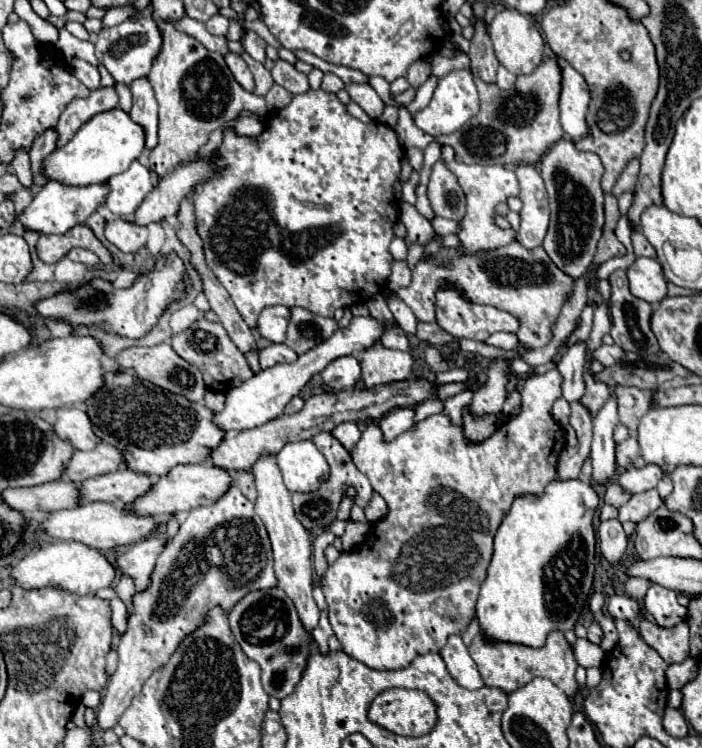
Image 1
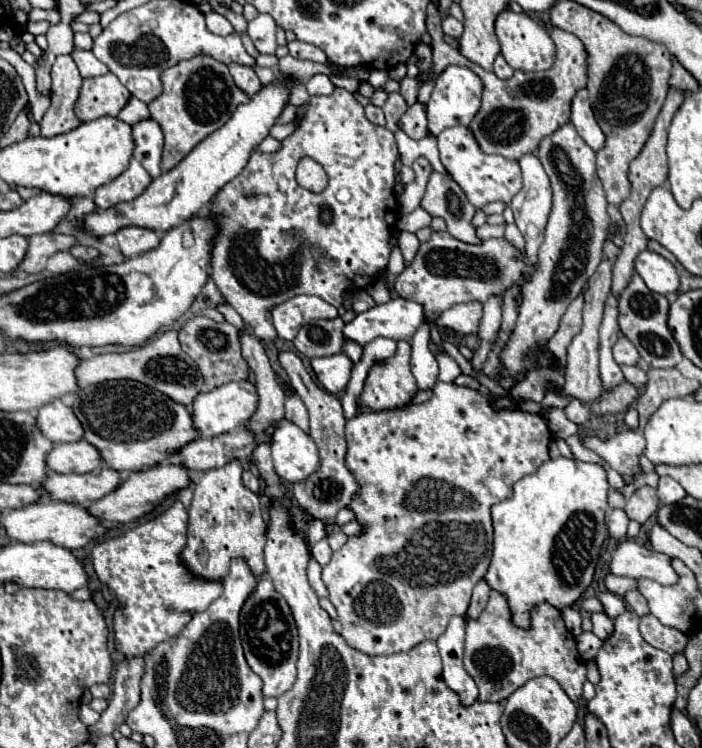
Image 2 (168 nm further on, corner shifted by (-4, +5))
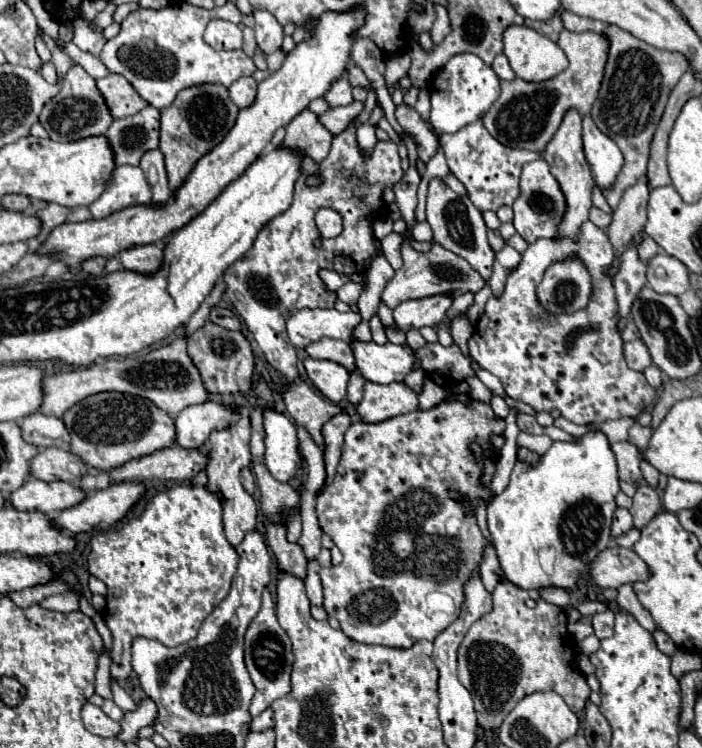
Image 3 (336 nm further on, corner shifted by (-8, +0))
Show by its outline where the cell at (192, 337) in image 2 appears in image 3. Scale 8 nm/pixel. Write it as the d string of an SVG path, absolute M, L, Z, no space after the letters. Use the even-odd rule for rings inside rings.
M210 321L188 337L188 355L200 369L206 391L214 395L248 393L254 381L254 353L248 339L240 331L230 331Z

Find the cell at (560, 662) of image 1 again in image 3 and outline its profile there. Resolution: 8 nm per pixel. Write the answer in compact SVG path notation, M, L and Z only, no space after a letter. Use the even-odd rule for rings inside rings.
M500 581L496 585L492 591L492 601L492 611L488 611L484 619L478 619L468 629L458 649L458 679L474 699L478 725L490 731L498 729L506 713L510 713L522 697L536 691L556 691L564 697L570 709L574 709L574 713L582 711L590 697L590 687L576 665L576 643L566 629L564 609L540 599L538 591L524 591L508 581Z

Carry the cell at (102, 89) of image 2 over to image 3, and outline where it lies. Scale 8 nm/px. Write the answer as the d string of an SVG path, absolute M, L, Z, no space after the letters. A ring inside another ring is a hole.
M110 73L108 77L98 79L96 87L104 95L104 101L108 103L112 119L136 115L140 109L148 105L122 75Z

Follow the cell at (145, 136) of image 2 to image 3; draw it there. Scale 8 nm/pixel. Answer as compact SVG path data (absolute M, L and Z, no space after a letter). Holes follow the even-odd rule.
M160 149L146 151L140 159L140 169L144 171L144 175L146 175L146 179L152 187L152 193L154 193L152 201L168 201L172 191L168 187L168 177L166 177L162 151Z

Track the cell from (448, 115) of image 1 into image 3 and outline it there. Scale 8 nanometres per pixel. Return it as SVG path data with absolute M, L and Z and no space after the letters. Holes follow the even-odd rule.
M472 53L454 55L432 79L430 79L430 123L438 135L456 133L468 123L480 119L500 95L500 79L480 57Z

